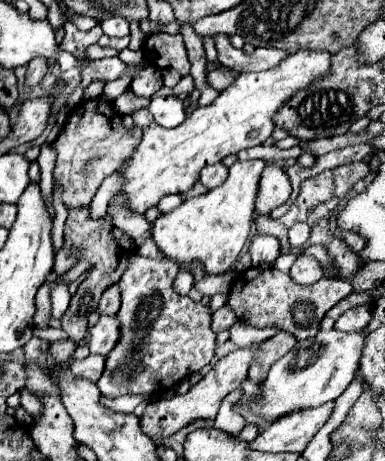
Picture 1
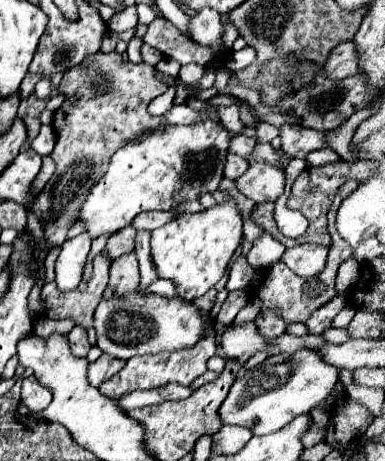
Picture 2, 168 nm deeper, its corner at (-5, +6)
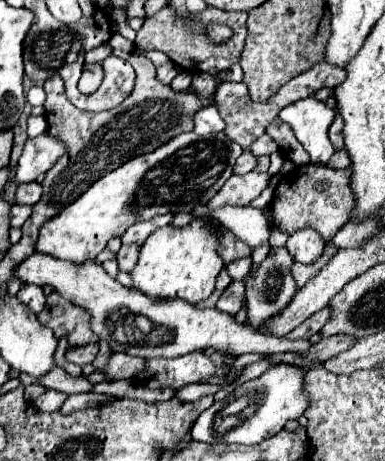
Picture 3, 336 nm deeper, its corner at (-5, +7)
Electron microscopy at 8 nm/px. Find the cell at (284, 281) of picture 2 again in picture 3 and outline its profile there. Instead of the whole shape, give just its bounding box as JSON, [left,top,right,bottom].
[291,245,337,289]

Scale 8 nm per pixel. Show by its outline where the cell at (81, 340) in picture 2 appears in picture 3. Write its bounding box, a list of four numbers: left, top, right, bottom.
[65,343,99,367]

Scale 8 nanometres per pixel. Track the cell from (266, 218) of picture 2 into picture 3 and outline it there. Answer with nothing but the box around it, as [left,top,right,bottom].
[269,163,353,241]

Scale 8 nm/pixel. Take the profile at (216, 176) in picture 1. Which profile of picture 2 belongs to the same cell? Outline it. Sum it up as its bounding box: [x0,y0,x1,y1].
[225,154,249,180]

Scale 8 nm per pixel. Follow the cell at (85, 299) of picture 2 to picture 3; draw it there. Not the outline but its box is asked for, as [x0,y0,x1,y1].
[37,293,97,345]

